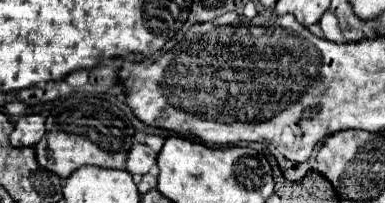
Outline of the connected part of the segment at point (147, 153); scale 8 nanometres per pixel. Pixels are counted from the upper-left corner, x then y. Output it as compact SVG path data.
M135 144L129 152L125 170L131 172L133 176L143 176L151 170L151 166L157 162L157 152L153 152L149 146L145 144Z

